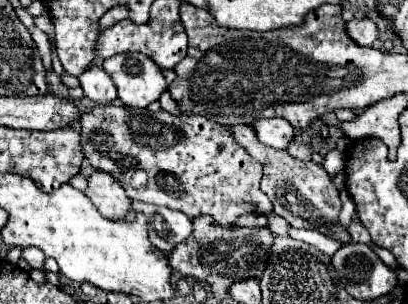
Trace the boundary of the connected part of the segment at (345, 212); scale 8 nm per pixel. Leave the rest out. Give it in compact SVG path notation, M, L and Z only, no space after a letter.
M346 189L340 191L340 198L343 203L343 206L339 213L339 219L340 219L341 226L344 228L349 227L352 216L354 215L356 210L354 201L352 197L349 195L350 194Z

